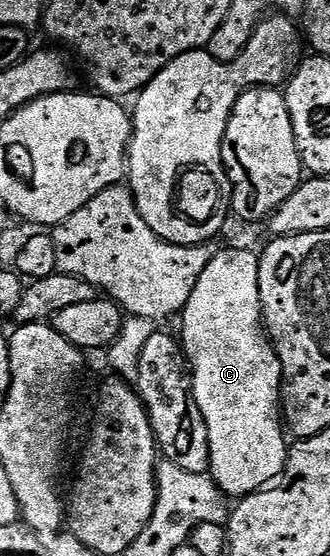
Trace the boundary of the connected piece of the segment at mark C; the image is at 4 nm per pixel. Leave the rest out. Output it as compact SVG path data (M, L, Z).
M247 247L216 250L181 312L182 319L183 352L191 364L197 409L201 409L201 417L205 417L205 429L209 433L209 474L228 497L242 497L262 491L276 482L282 473L287 463L289 442L281 422L283 370L275 346L267 338L263 321L259 296L259 255Z

